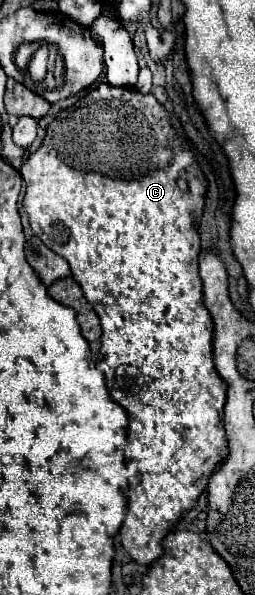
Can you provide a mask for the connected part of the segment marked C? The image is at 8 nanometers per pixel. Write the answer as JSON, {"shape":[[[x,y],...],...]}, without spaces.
{"shape":[[[101,83],[101,85],[99,85],[97,89],[93,89],[87,97],[83,97],[83,99],[81,99],[79,103],[75,103],[73,107],[61,111],[61,113],[57,115],[57,119],[53,119],[53,121],[49,123],[43,145],[37,149],[37,153],[33,153],[33,155],[27,159],[27,161],[23,163],[23,167],[21,167],[21,177],[23,177],[23,181],[27,183],[25,197],[23,197],[23,209],[25,209],[27,217],[29,217],[31,229],[35,231],[35,235],[37,235],[47,247],[51,247],[51,251],[55,251],[57,255],[63,255],[63,257],[67,259],[67,263],[69,263],[69,267],[71,267],[73,279],[81,285],[81,289],[83,289],[87,301],[93,305],[93,309],[97,311],[97,315],[99,315],[99,319],[101,319],[103,335],[101,335],[101,349],[99,349],[97,369],[105,375],[105,383],[107,383],[107,389],[109,389],[113,401],[117,401],[117,403],[127,411],[127,423],[125,423],[125,429],[127,429],[127,441],[125,441],[125,443],[127,443],[127,451],[125,451],[125,459],[127,459],[127,471],[129,471],[129,491],[127,491],[129,507],[127,507],[125,523],[123,523],[123,527],[121,527],[121,543],[123,543],[123,547],[129,551],[129,555],[131,555],[137,563],[141,563],[141,565],[151,565],[155,559],[159,559],[159,555],[163,555],[163,537],[173,529],[173,525],[181,519],[181,515],[193,507],[193,503],[199,499],[199,481],[209,479],[209,475],[217,469],[217,465],[227,457],[227,451],[229,451],[229,447],[227,447],[227,437],[225,437],[225,427],[223,427],[223,405],[225,405],[227,383],[221,379],[221,375],[217,373],[217,369],[215,369],[215,365],[213,365],[213,319],[211,319],[211,315],[209,315],[209,309],[207,309],[205,303],[203,303],[203,287],[201,287],[201,279],[199,279],[199,269],[195,267],[195,257],[199,257],[199,251],[201,251],[201,239],[199,239],[199,231],[197,231],[193,213],[203,211],[205,183],[203,183],[201,179],[197,179],[197,177],[189,177],[189,187],[187,187],[187,189],[181,189],[181,187],[177,185],[177,167],[175,167],[177,163],[175,163],[175,161],[173,161],[173,165],[169,165],[169,167],[165,167],[165,169],[155,169],[155,167],[153,167],[153,165],[155,165],[155,151],[157,151],[159,145],[161,145],[161,147],[171,147],[171,149],[173,149],[175,137],[173,137],[173,141],[171,141],[171,139],[167,141],[167,133],[175,133],[175,131],[173,131],[173,127],[171,127],[171,123],[169,123],[169,117],[167,117],[165,107],[163,107],[153,95],[141,95],[141,93],[137,93],[133,87],[113,87],[113,85],[109,85],[109,83]]]}

